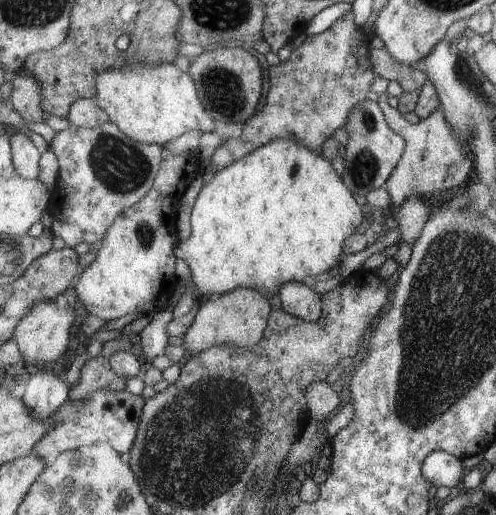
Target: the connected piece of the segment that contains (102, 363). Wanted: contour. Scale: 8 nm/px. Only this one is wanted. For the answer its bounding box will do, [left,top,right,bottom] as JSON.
[69,355,127,400]

